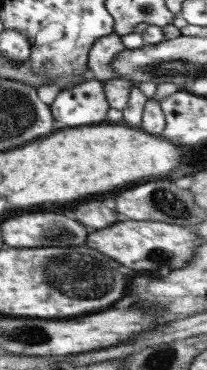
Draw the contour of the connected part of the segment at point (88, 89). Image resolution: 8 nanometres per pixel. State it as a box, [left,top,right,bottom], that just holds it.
[50,78,109,128]

